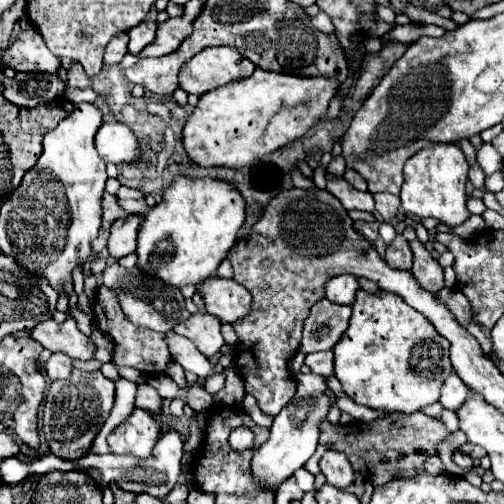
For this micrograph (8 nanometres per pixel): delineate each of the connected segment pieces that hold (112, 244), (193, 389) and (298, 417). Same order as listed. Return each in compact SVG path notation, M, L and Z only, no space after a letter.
M128 216L112 224L110 238L108 238L108 254L112 258L120 260L136 250L136 234L138 234L140 222L142 222L142 216Z
M194 384L194 386L190 386L188 390L186 390L186 402L188 402L188 406L192 408L192 410L208 410L208 408L212 408L212 404L214 404L214 400L212 400L212 396L200 386L200 384Z
M308 372L294 376L296 380L296 394L286 408L274 418L274 424L270 428L270 438L262 448L254 450L252 458L252 474L256 478L256 484L262 488L278 488L288 476L292 476L298 468L304 466L304 462L314 454L318 446L320 436L320 424L326 420L330 408L334 406L332 398L326 394L326 376Z

